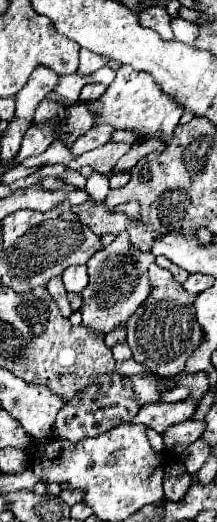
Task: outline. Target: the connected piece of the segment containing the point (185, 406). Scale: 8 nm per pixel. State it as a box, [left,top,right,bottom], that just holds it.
[132,399,198,435]

